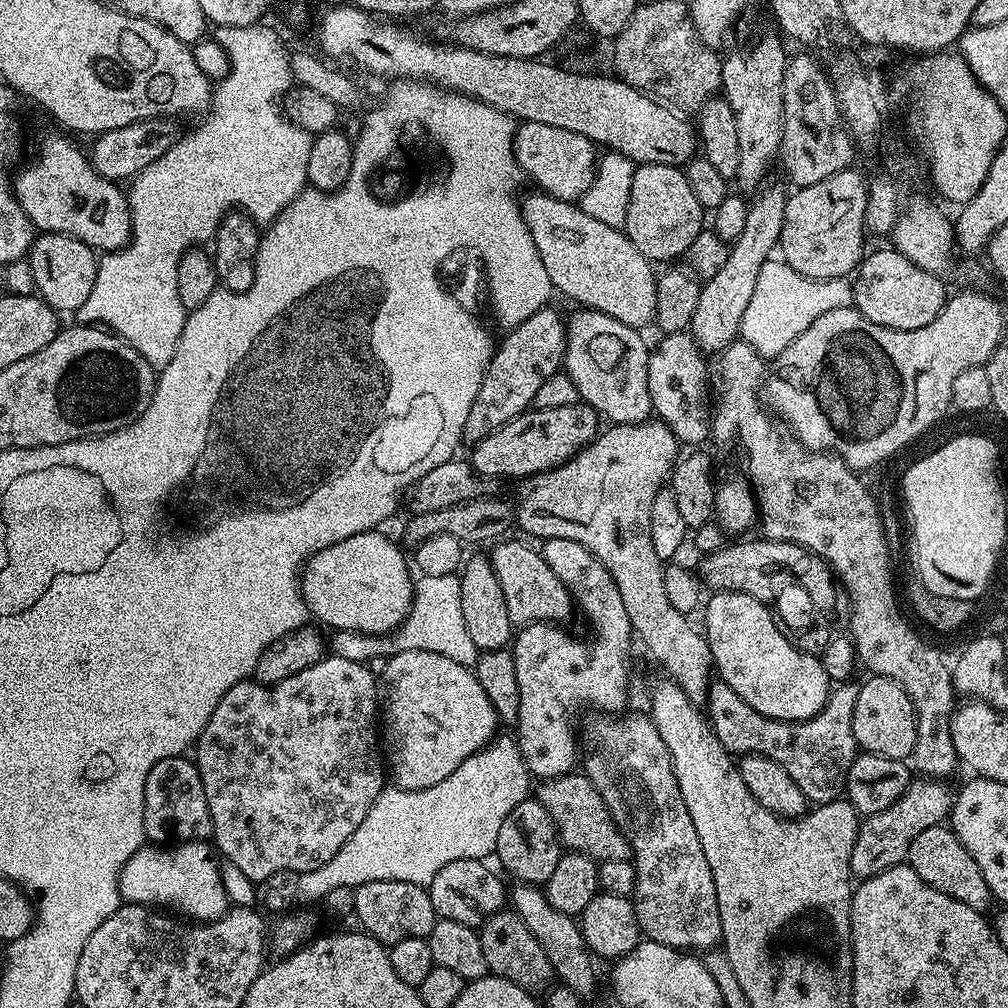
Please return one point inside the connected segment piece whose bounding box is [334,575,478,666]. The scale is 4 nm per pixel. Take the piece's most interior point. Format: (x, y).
(435, 623)

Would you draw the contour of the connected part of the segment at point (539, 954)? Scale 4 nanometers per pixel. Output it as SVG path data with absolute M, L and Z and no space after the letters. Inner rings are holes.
M501 910L494 913L487 922L480 925L478 931L482 954L486 954L486 966L491 975L514 982L514 986L529 994L543 993L553 983L552 967L550 958L546 958L546 950L538 946L538 938L530 934L530 926L522 922L516 911Z

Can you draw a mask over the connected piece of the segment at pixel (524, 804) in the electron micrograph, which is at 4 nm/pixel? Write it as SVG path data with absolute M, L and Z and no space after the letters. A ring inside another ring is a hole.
M529 798L518 802L510 814L506 814L506 822L502 822L502 830L498 830L495 859L500 859L500 864L512 876L517 876L517 881L525 884L543 886L554 874L554 866L558 866L562 855L560 836L556 832L554 822L539 800Z

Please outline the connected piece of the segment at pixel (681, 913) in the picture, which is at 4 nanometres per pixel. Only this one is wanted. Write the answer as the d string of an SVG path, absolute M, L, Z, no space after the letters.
M625 715L623 718L601 719L604 721L597 726L596 733L592 736L592 753L585 760L583 757L582 772L583 775L588 777L591 784L600 791L602 798L606 802L606 806L611 810L612 816L616 820L616 825L628 837L628 843L631 848L630 856L636 865L636 890L634 900L636 917L640 923L640 931L647 939L657 940L671 948L679 948L681 950L700 950L696 948L704 948L703 950L715 949L722 941L722 918L718 914L718 898L714 890L714 878L710 874L710 862L706 862L706 854L702 854L702 846L698 842L698 830L694 830L694 822L686 810L686 802L682 802L682 794L678 790L678 778L674 774L670 750L666 746L666 742L662 740L662 734L658 732L654 726L654 722L647 715L627 716Z

